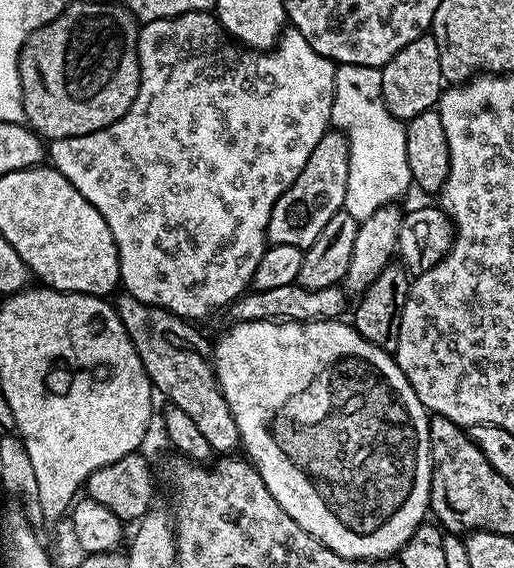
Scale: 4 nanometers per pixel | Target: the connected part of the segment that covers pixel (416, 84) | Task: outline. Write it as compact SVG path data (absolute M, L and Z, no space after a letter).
M425 34L412 41L410 44L404 44L392 60L388 60L386 66L380 70L380 92L384 96L384 104L392 116L396 116L402 123L407 123L411 118L420 116L420 112L433 110L438 105L438 97L441 96L444 89L444 79L440 72L440 48L436 48L436 40L432 34Z

